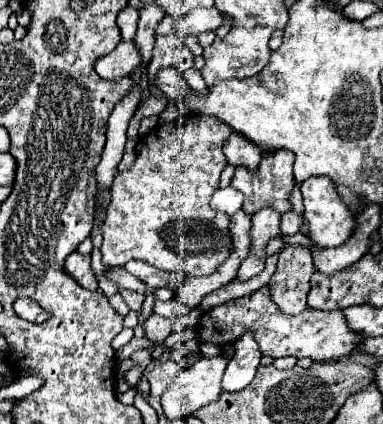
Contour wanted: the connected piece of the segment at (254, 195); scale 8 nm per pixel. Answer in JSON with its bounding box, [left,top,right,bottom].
[232,149,294,215]

